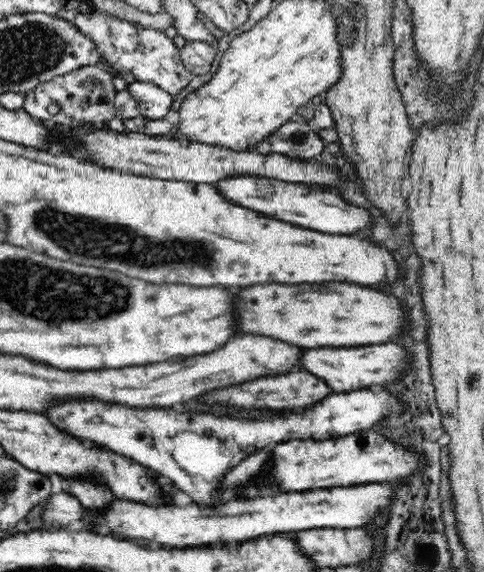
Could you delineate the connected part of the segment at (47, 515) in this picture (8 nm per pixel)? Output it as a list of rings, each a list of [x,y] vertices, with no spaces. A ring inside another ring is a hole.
[[[60,492],[44,501],[42,522],[46,524],[68,524],[74,520],[84,520],[85,508],[73,495]]]

